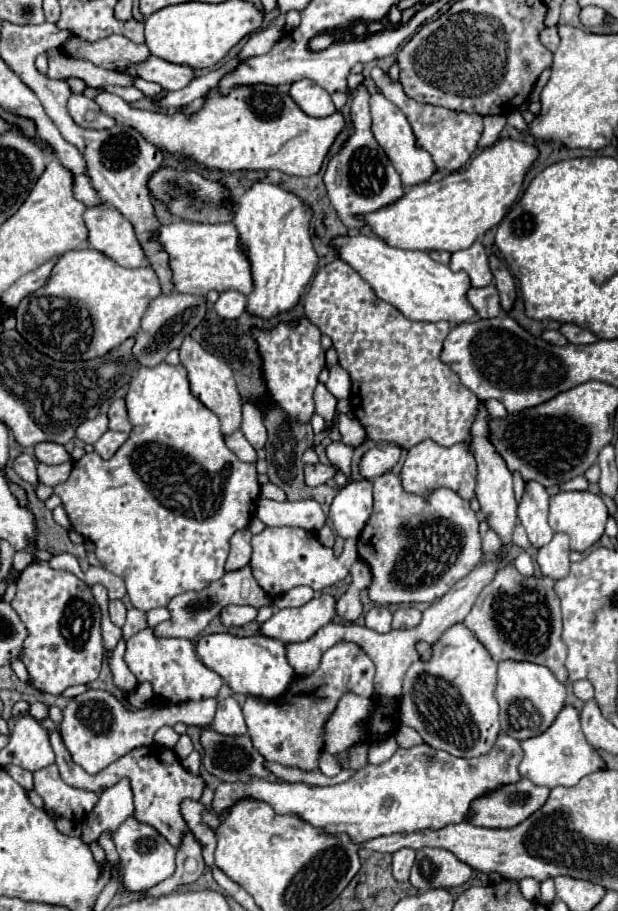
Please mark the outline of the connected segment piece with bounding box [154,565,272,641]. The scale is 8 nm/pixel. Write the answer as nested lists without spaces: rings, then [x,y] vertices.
[[[246,565],[244,569],[238,571],[230,571],[226,573],[222,579],[210,583],[208,587],[204,587],[202,591],[186,591],[176,595],[170,603],[168,603],[168,611],[170,611],[170,619],[156,625],[156,635],[158,637],[182,637],[182,639],[194,639],[196,635],[200,635],[206,625],[220,615],[220,611],[228,605],[252,605],[256,609],[264,607],[264,605],[272,605],[272,599],[264,593],[264,589],[256,583],[256,579],[250,573],[250,567]]]

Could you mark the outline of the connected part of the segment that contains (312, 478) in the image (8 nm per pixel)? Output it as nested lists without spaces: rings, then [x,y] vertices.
[[[316,463],[316,465],[306,465],[304,473],[306,473],[308,485],[314,487],[314,485],[322,485],[322,483],[326,483],[328,479],[332,479],[332,477],[338,473],[338,467]]]

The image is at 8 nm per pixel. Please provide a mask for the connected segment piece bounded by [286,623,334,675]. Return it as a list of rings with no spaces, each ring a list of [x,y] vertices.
[[[328,623],[316,635],[312,635],[308,641],[288,643],[286,645],[286,657],[298,675],[308,675],[308,673],[318,669],[320,657],[332,645],[334,645],[334,623]]]

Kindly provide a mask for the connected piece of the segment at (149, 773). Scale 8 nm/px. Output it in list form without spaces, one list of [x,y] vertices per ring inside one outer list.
[[[52,731],[50,733],[50,743],[52,743],[52,749],[56,753],[56,765],[60,769],[60,777],[76,787],[76,789],[84,789],[84,791],[92,791],[92,793],[102,793],[110,787],[114,787],[120,779],[128,779],[130,781],[130,787],[132,787],[132,793],[134,793],[134,819],[140,821],[140,823],[148,823],[152,825],[160,835],[166,837],[166,841],[178,849],[184,841],[184,837],[190,831],[188,823],[184,821],[182,817],[182,811],[180,811],[180,805],[184,799],[194,799],[194,801],[200,801],[204,789],[206,789],[206,783],[200,775],[194,775],[190,773],[182,761],[178,759],[178,755],[168,749],[168,747],[162,747],[162,745],[148,745],[148,747],[138,747],[138,749],[132,749],[130,753],[126,753],[124,757],[120,757],[118,761],[110,763],[106,769],[100,771],[100,777],[96,775],[90,775],[86,773],[84,769],[80,769],[80,765],[76,765],[72,759],[70,759],[70,753],[68,749],[64,749],[64,743],[60,741],[60,733],[58,731]]]

